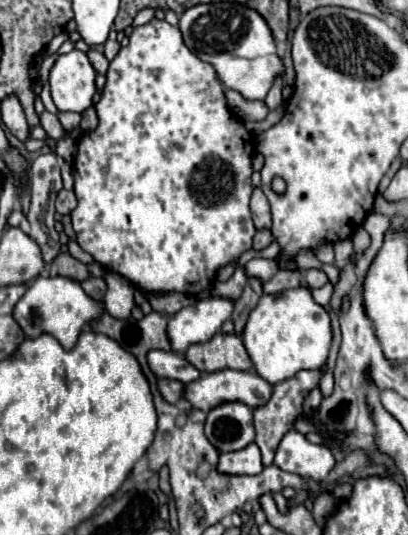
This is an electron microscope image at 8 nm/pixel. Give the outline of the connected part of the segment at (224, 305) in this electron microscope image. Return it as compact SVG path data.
M207 297L175 313L169 319L169 339L173 351L185 351L193 343L209 341L231 317L235 301L229 297Z

